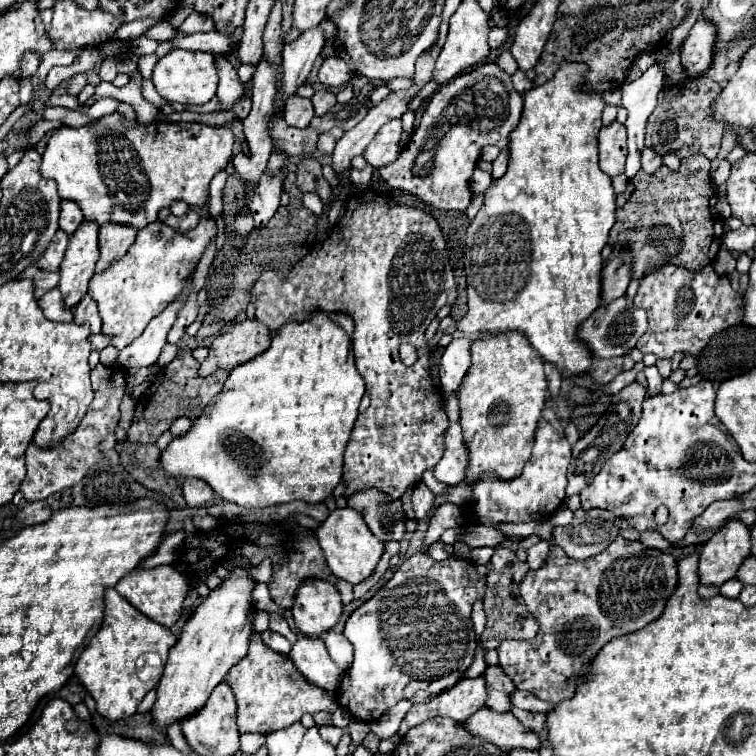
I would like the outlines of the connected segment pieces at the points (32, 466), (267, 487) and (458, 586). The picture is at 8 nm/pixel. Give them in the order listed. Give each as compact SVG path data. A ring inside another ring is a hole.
M99 364L93 372L91 372L91 382L93 382L93 392L95 398L91 402L91 406L87 408L85 418L81 420L79 428L69 434L61 444L53 446L51 450L41 450L35 444L29 444L27 454L25 454L25 466L27 466L27 476L21 482L21 492L25 496L27 502L33 500L45 500L47 496L69 488L71 484L77 484L83 480L83 476L87 474L87 470L105 460L101 456L101 448L99 444L105 440L107 434L115 432L117 424L119 424L119 404L123 398L123 384L125 384L125 368L115 364L115 366L103 366Z
M317 312L315 316L309 318L309 322L291 322L285 324L279 334L273 338L271 348L259 356L255 356L253 360L237 366L231 370L223 390L211 400L211 404L207 404L207 408L203 410L203 414L193 422L193 428L181 436L181 438L173 438L173 442L169 444L169 448L165 452L161 452L161 470L165 470L167 474L179 478L201 478L205 480L223 500L227 502L235 502L239 506L255 506L255 508L267 508L267 506L275 506L275 504L283 504L283 502L291 502L291 500L303 500L309 504L319 504L325 502L325 498L335 490L335 486L341 482L343 476L343 452L347 446L347 440L351 438L351 430L353 424L357 420L359 414L359 402L365 394L365 382L359 376L355 362L353 362L353 318L345 316L345 314L323 314Z
M417 552L407 558L393 578L375 592L371 600L359 606L345 624L345 638L353 644L355 660L347 674L341 680L339 690L335 692L337 702L347 708L351 714L365 722L375 722L401 700L421 704L453 688L459 678L467 672L475 658L477 638L471 620L473 602L485 592L485 576L481 576L473 562L467 558L451 556L443 562L433 560L429 554Z

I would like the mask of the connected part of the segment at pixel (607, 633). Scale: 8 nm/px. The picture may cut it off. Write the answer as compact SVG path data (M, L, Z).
M617 536L601 554L587 560L569 558L561 548L557 548L557 544L551 544L543 566L539 570L529 570L519 584L527 608L539 622L539 632L533 640L501 642L497 648L499 664L515 682L517 690L527 690L545 702L559 704L575 694L577 684L587 678L589 664L609 640L637 632L663 614L675 586L677 558L661 550L647 548L641 542L627 542L623 536Z

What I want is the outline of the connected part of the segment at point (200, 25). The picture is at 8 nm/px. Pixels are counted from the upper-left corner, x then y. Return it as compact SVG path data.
M191 12L189 16L187 16L187 20L179 26L179 30L181 32L209 32L209 30L213 30L215 26L213 26L213 20L211 20L211 16L203 16L203 14L197 14L197 12Z

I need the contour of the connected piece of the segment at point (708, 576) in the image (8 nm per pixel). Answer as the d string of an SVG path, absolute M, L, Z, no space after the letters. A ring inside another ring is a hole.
M731 520L725 528L715 532L707 544L703 544L697 570L699 582L703 586L721 586L735 578L747 556L751 556L749 528L739 520Z

